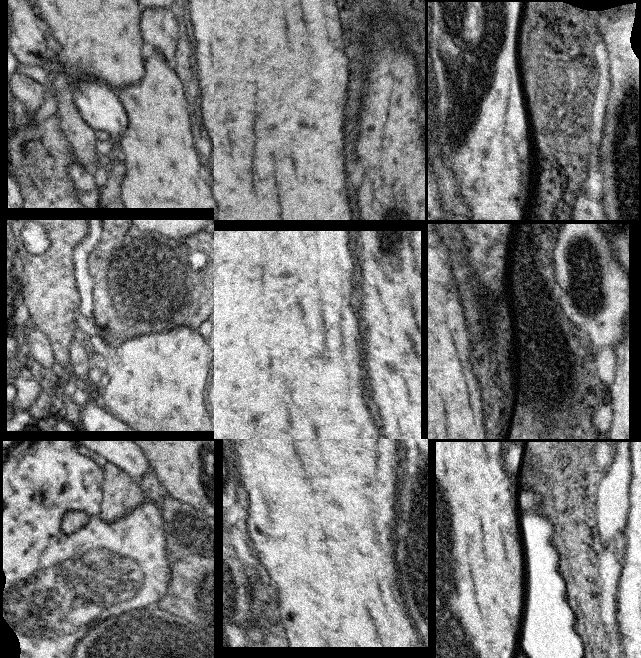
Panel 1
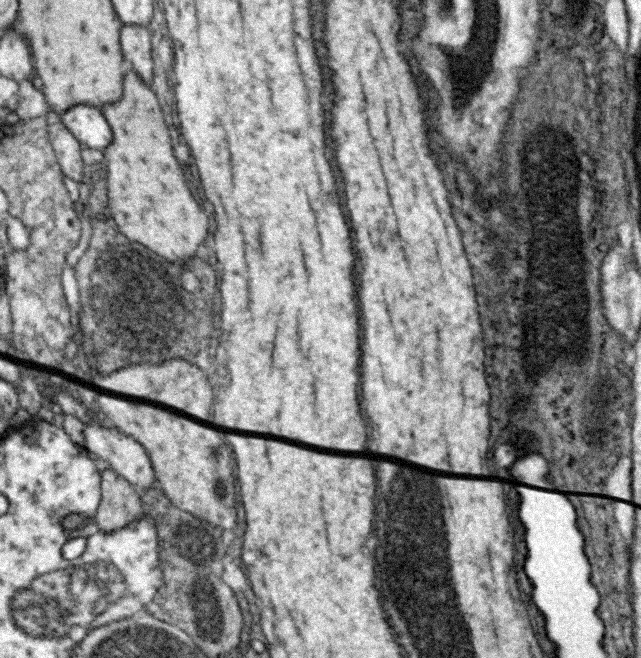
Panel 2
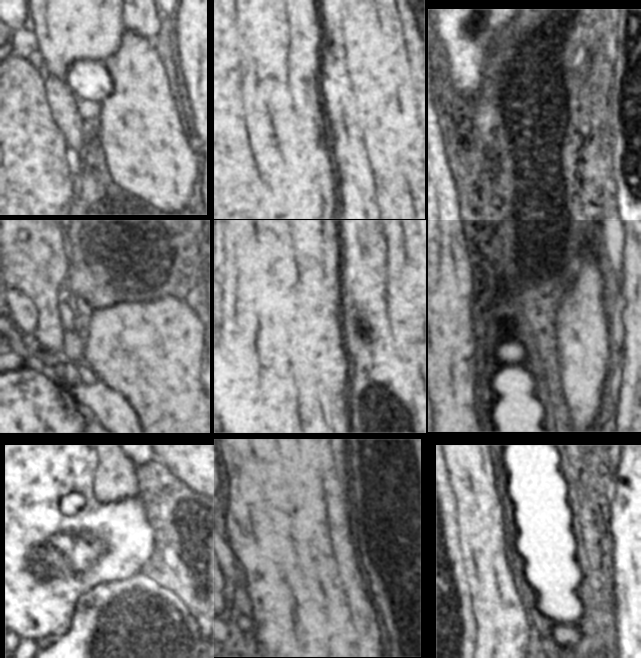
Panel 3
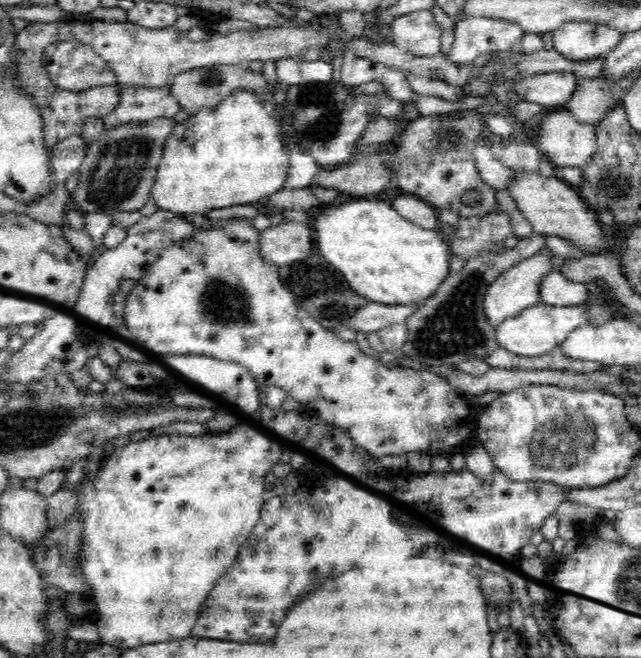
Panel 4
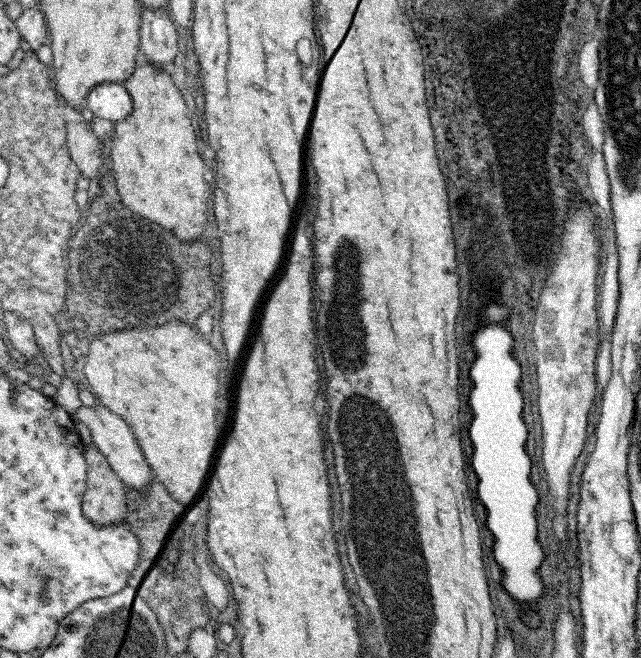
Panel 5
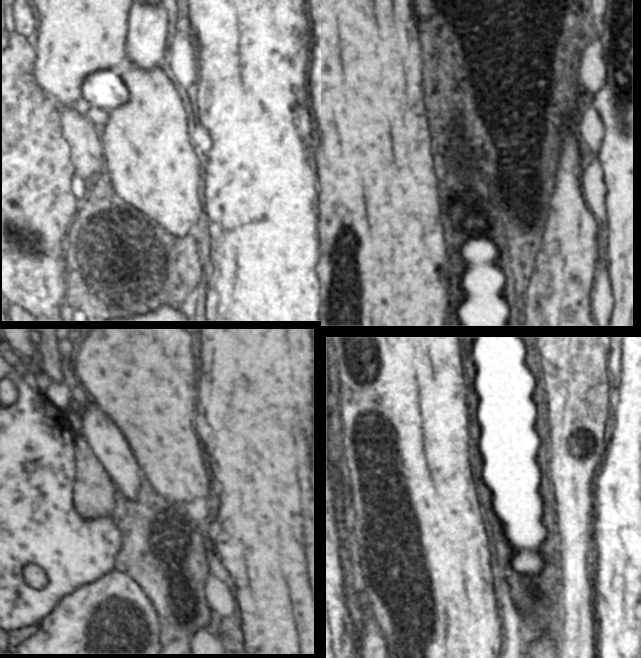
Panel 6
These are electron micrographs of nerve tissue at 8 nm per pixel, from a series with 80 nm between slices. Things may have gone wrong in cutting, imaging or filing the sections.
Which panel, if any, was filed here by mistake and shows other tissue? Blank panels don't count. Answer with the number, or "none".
4

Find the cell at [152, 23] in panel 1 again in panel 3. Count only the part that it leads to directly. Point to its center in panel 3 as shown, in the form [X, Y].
[140, 17]

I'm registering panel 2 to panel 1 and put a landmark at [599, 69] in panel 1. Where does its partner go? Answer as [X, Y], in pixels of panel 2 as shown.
[626, 66]

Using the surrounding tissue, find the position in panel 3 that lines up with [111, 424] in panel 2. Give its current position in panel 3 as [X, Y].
[96, 375]

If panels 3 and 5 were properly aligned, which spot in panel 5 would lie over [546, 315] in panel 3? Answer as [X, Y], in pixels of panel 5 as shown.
[534, 335]

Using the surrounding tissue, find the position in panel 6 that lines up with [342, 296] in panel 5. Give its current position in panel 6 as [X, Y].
[344, 295]

